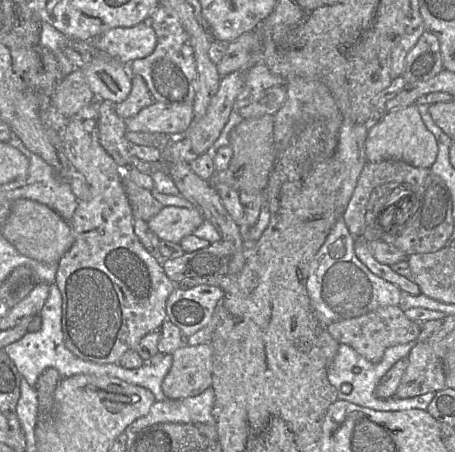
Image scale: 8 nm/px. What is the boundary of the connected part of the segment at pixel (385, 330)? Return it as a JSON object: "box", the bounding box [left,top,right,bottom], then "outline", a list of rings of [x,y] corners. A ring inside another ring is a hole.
{"box":[325,306,421,363],"outline":[[[385,306],[359,317],[333,322],[325,329],[339,344],[349,345],[368,361],[378,363],[388,347],[416,340],[421,323],[410,320],[399,306]]]}

